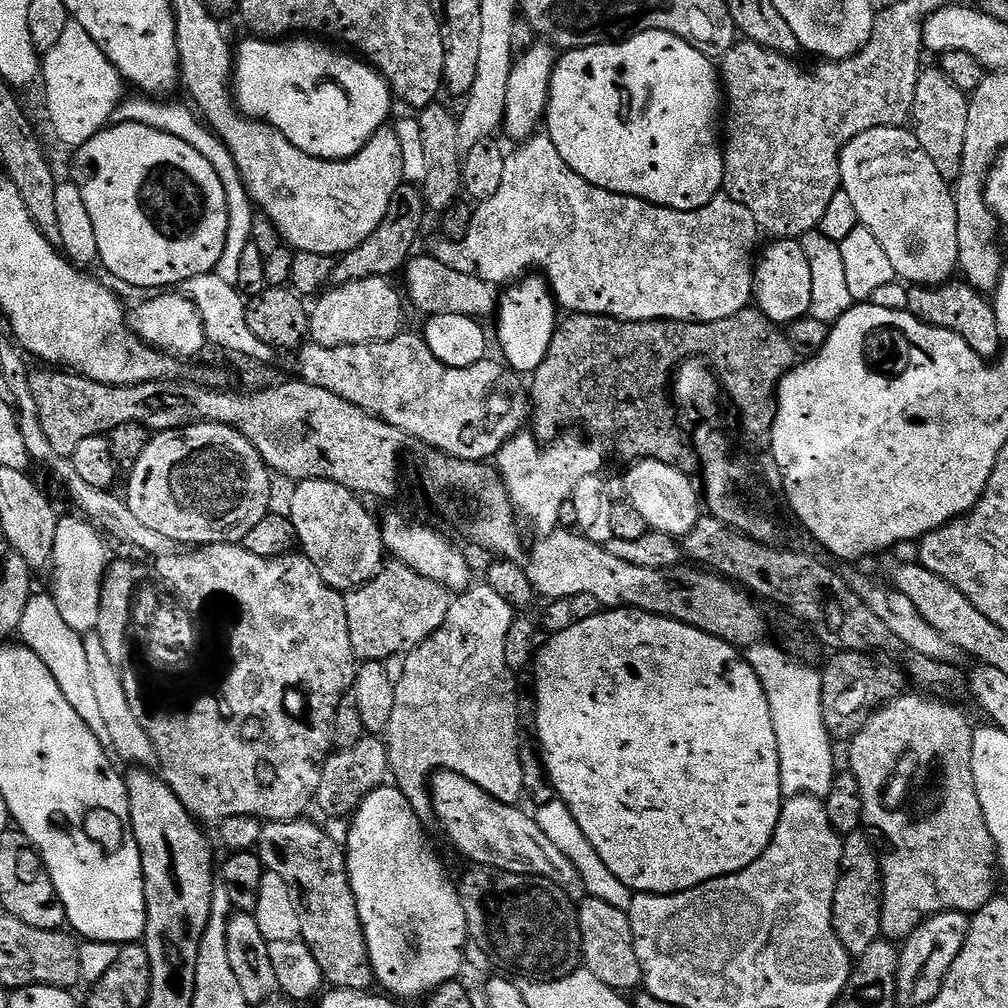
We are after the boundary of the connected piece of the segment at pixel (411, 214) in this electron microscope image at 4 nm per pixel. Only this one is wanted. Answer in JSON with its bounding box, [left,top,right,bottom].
[331,184,426,286]

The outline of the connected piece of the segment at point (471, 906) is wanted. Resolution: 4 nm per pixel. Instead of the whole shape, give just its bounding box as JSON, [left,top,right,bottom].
[458,864,582,980]

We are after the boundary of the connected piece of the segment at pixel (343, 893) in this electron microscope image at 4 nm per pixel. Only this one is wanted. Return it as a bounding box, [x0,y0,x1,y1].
[258,818,373,992]

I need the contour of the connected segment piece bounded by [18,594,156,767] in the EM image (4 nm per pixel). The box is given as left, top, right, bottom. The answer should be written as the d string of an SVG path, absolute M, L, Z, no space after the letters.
M33 594L28 599L18 636L24 645L38 654L38 658L42 658L42 662L46 662L46 670L54 674L54 682L58 682L70 706L74 706L102 747L111 749L113 741L115 750L130 764L149 767L155 763L153 743L130 709L126 684L120 678L119 667L106 654L102 638L94 634L83 636L70 630L70 626L62 619L62 610L58 610L48 594Z

